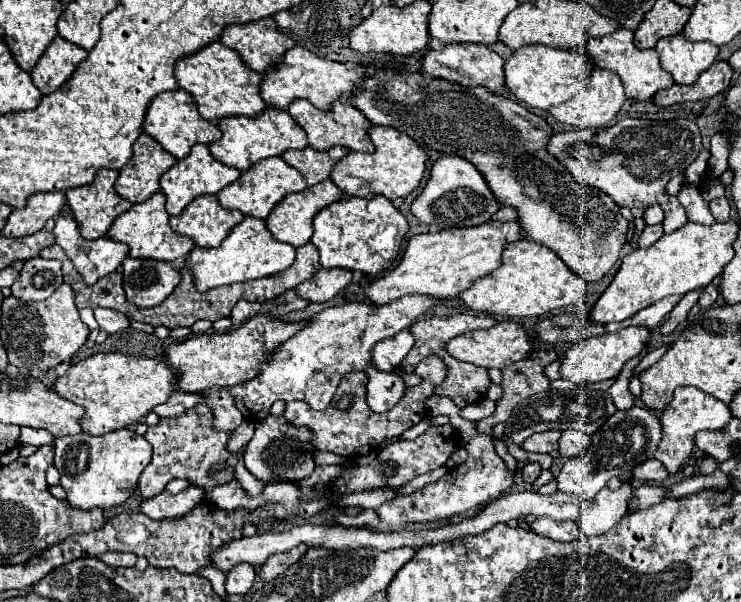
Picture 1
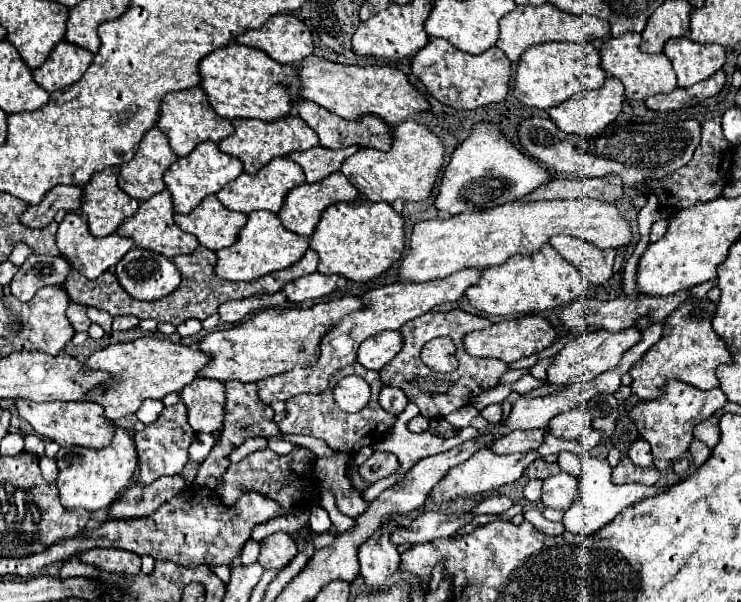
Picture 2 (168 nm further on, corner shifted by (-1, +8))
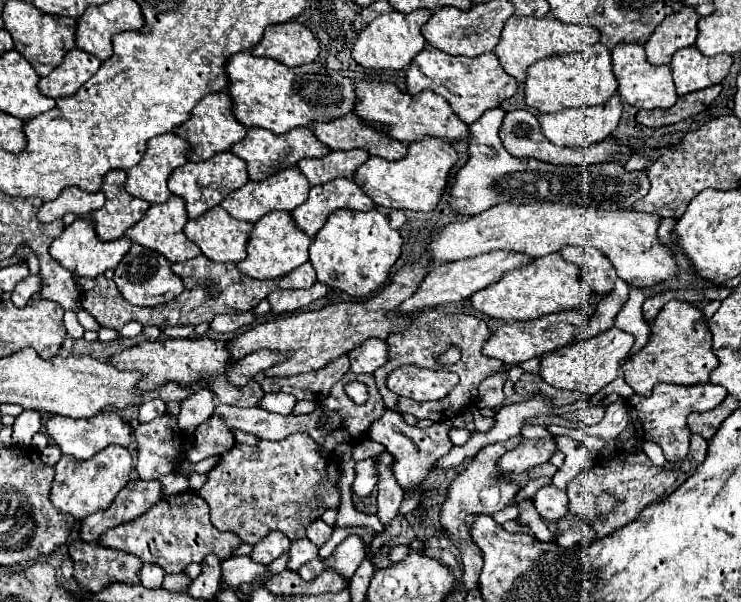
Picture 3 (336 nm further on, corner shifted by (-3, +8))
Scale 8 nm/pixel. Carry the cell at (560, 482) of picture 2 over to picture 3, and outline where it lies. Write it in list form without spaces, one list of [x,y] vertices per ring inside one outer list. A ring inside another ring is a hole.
[[[556,486],[540,488],[532,502],[542,520],[560,520],[568,512],[568,498]]]

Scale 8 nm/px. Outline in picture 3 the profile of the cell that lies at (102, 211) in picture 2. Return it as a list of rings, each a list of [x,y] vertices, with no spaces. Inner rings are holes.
[[[112,170],[104,176],[102,192],[106,194],[106,204],[100,210],[92,212],[96,234],[104,242],[124,236],[124,232],[136,222],[140,222],[144,212],[150,208],[148,202],[130,196],[124,184],[124,170]]]

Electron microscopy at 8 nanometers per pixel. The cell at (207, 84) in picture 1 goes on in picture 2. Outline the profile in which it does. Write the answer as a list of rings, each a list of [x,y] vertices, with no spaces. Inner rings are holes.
[[[236,42],[216,48],[208,56],[200,60],[200,88],[206,92],[210,106],[214,112],[222,118],[258,118],[264,122],[272,122],[278,118],[284,118],[292,112],[292,102],[298,100],[298,78],[296,78],[296,68],[292,66],[282,66],[274,62],[270,56],[260,52],[258,48],[248,48],[240,46]]]

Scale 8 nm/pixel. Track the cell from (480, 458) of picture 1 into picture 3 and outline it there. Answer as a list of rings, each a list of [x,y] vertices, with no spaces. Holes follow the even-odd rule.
[[[540,438],[540,440],[524,440],[518,448],[508,450],[498,466],[502,472],[506,474],[520,474],[526,472],[532,466],[544,464],[552,458],[552,454],[556,452],[556,442],[552,438]]]

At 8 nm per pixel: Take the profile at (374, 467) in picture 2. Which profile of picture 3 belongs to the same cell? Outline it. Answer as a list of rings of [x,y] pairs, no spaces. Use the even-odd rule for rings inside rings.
[[[372,458],[356,462],[354,470],[356,470],[356,478],[352,482],[352,492],[356,496],[360,496],[360,498],[362,496],[370,496],[370,492],[376,486],[376,466],[374,466]]]

